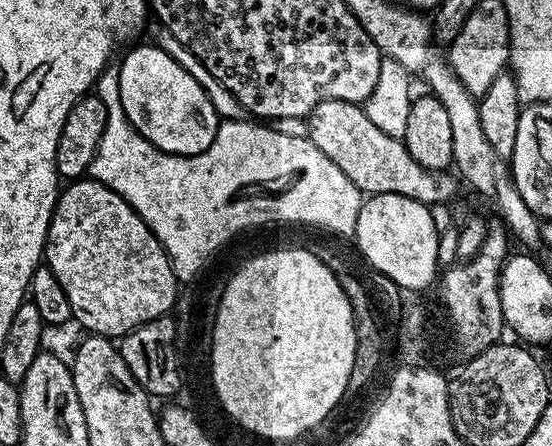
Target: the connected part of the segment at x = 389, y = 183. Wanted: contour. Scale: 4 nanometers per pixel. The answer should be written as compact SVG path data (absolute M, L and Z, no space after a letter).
M323 101L315 105L307 117L307 138L319 153L323 153L323 157L339 165L345 176L366 196L395 193L432 205L449 203L458 194L458 180L452 174L436 175L423 169L400 138L388 136L370 120L364 106L347 101Z

